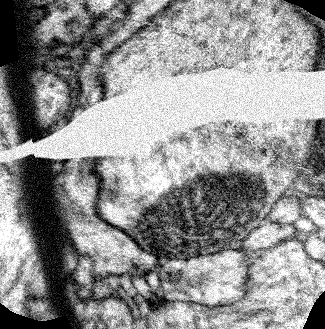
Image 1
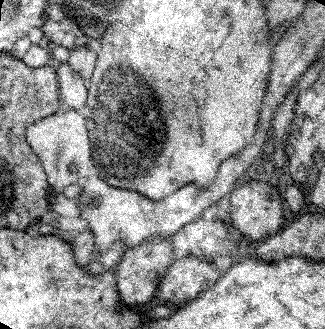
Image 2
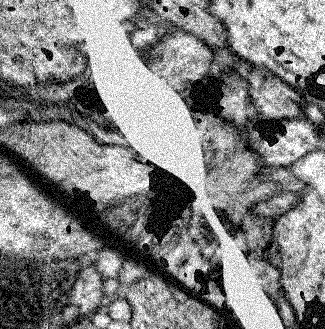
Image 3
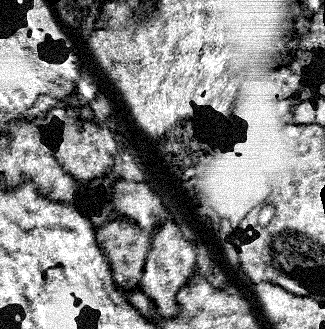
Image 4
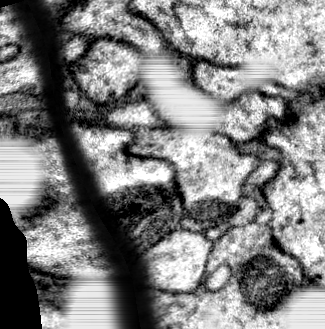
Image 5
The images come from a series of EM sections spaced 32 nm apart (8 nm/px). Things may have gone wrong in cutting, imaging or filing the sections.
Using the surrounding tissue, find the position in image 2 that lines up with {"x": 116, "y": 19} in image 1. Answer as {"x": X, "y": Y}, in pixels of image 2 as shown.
{"x": 283, "y": 106}

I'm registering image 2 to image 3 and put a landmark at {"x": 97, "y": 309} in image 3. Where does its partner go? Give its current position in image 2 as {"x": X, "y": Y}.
{"x": 48, "y": 35}

